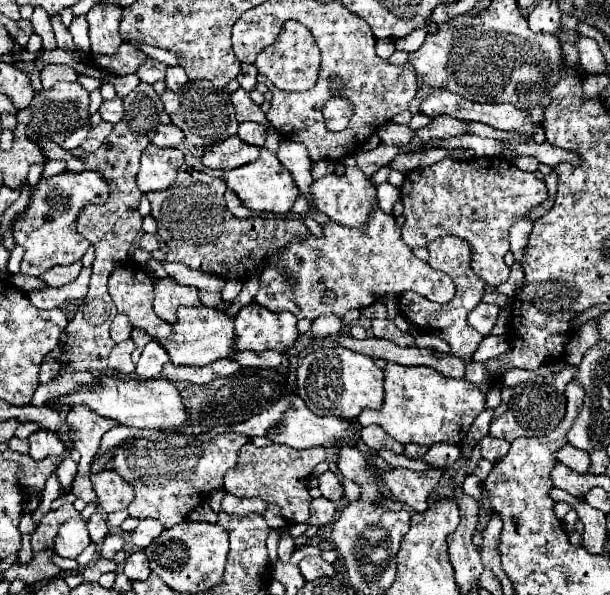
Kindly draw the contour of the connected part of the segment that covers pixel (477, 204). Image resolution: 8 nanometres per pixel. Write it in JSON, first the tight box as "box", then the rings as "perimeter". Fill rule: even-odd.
{"box":[402,158,548,286],"perimeter":[[[444,158],[422,170],[412,170],[404,178],[404,216],[406,224],[402,226],[404,242],[414,246],[428,246],[432,240],[442,236],[456,236],[470,244],[470,268],[478,274],[488,286],[498,286],[508,280],[510,268],[504,264],[504,254],[508,252],[508,232],[518,218],[524,218],[530,208],[542,204],[548,196],[546,184],[530,172],[522,172],[516,164],[502,158],[470,158],[470,160],[452,160]]]}

